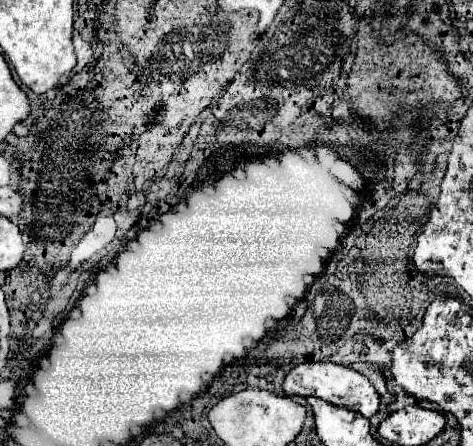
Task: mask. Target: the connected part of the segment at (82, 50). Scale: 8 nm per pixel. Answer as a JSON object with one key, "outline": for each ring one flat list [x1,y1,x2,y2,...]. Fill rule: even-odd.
{"outline":[[79,35,73,37,73,45,75,45,75,55,77,55,77,67,73,67,71,75,73,75,73,73,79,73,79,71,87,65,87,61,91,59,91,55,93,55,91,47,89,47]]}

